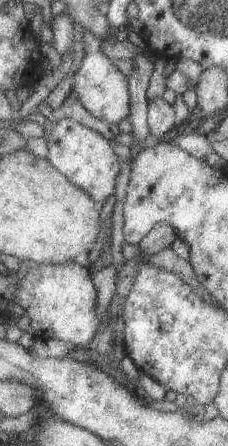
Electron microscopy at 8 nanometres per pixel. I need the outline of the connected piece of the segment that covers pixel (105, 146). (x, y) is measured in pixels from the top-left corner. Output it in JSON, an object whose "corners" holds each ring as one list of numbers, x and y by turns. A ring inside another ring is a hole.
{"corners":[[66,117,56,121,46,142,47,159,52,166,62,172,74,186,86,192,99,207,114,195,116,177,120,173,122,158,115,154,113,141,78,123,75,119]]}

